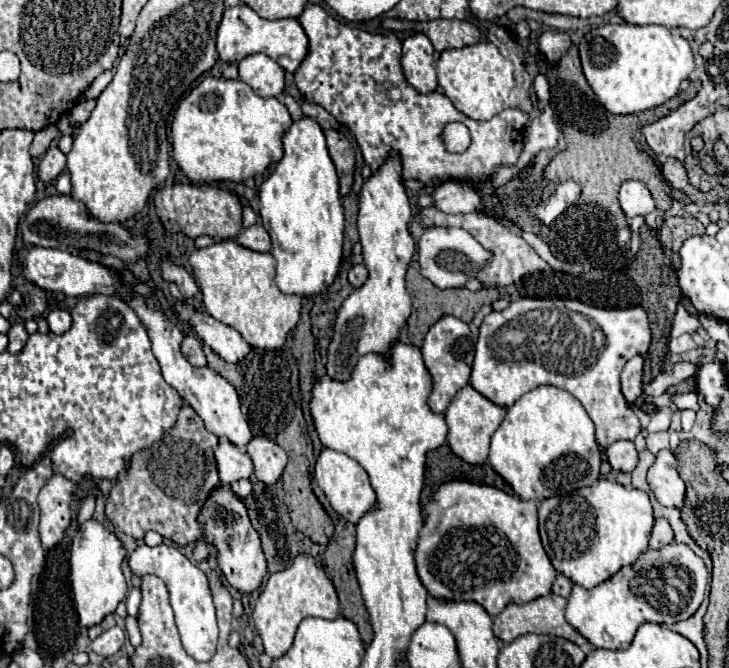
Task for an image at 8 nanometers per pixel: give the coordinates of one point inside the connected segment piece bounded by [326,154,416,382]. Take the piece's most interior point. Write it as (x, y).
(370, 319)

